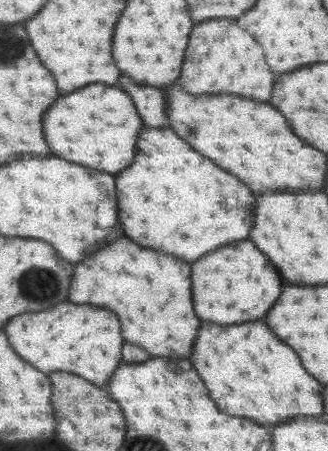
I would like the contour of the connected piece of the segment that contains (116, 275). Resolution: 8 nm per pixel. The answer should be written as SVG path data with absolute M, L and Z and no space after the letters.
M121 237L121 241L113 241L77 263L77 277L73 277L73 293L69 293L69 301L77 305L101 305L121 313L125 341L141 345L153 357L189 357L201 323L193 313L189 277L189 263L139 247L131 239Z

